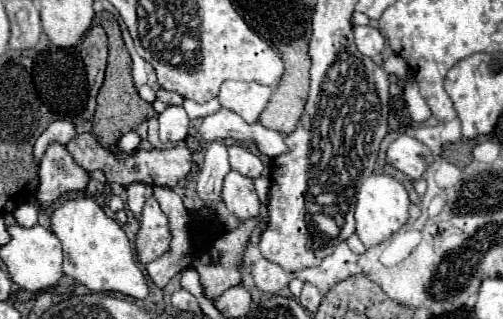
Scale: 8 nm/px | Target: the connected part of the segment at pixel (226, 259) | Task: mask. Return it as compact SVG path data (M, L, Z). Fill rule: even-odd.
M248 219L248 221L242 221L238 229L234 231L226 231L224 235L220 235L218 239L214 239L210 243L210 247L198 251L194 255L194 267L200 275L200 283L202 283L202 289L204 289L204 295L208 299L218 299L226 289L234 287L234 285L240 285L242 283L242 277L240 277L240 265L242 265L242 257L244 257L244 249L248 245L248 237L250 233L256 229L258 225L258 219Z

